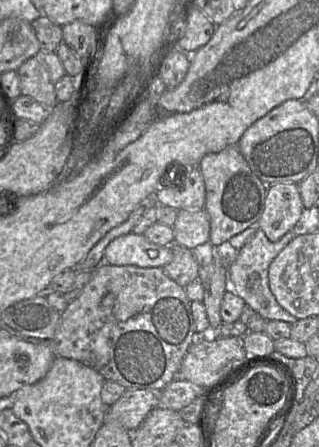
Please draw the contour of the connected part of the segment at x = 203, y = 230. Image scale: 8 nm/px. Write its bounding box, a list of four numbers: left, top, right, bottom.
[173,209,210,249]

